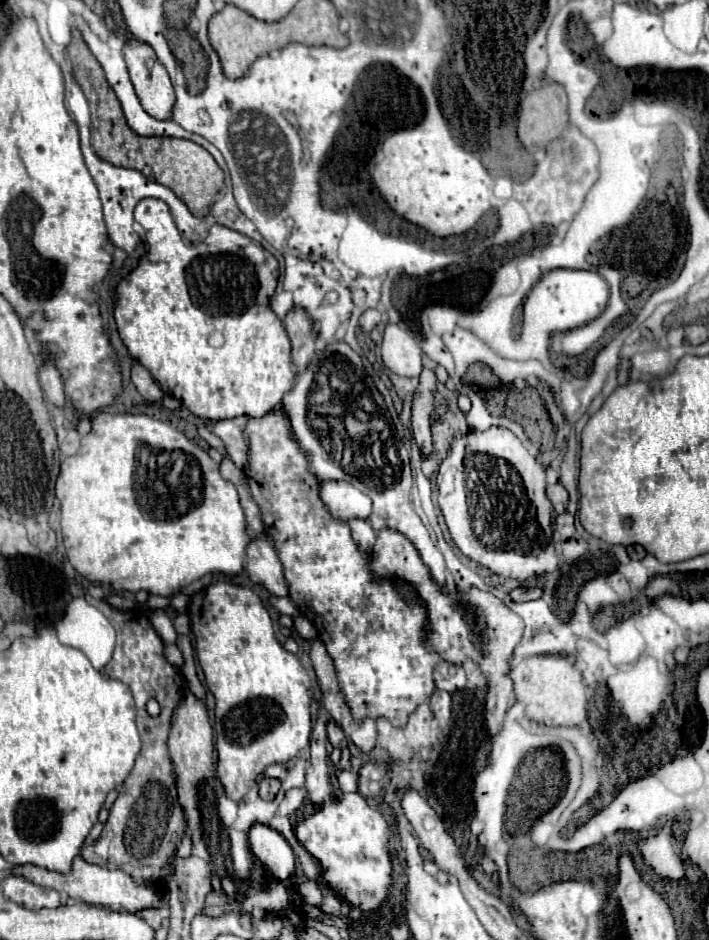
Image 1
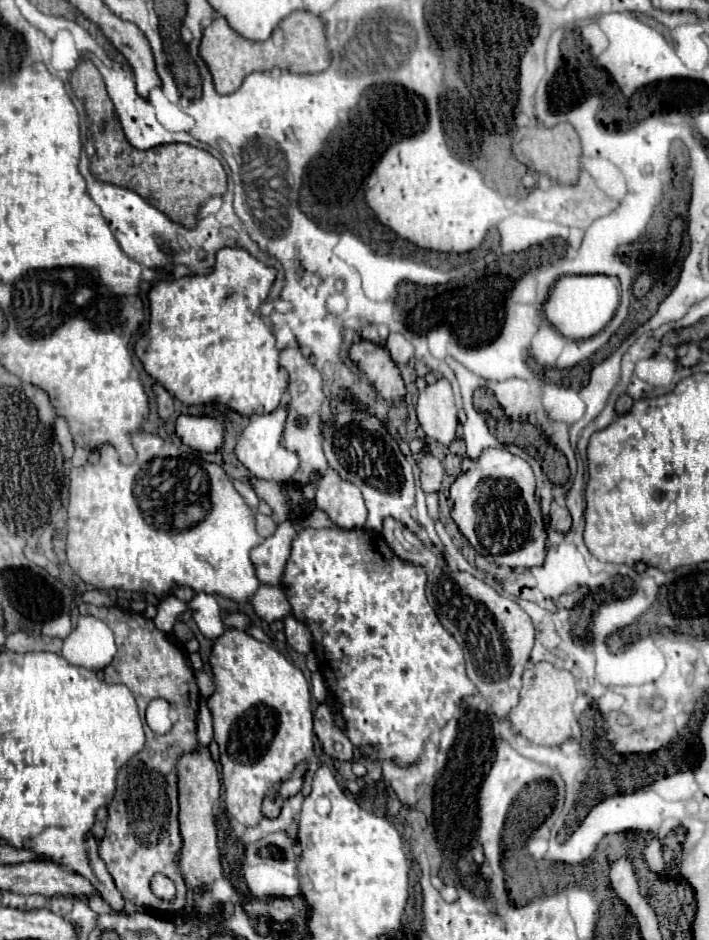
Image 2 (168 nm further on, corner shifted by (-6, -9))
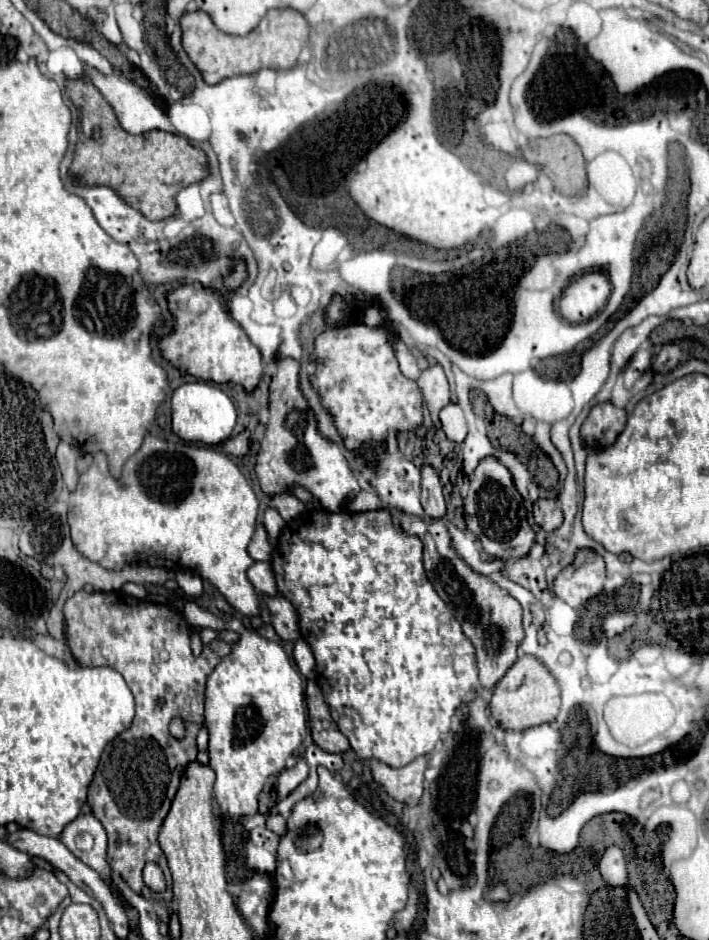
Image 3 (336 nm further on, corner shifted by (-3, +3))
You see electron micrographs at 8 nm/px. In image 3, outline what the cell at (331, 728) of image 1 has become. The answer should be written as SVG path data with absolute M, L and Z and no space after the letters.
M309 680L307 690L305 690L305 700L307 700L307 710L309 710L309 726L311 726L311 736L315 744L331 754L343 754L349 750L347 738L339 732L337 724L333 722L329 708L323 700L323 694L319 686Z

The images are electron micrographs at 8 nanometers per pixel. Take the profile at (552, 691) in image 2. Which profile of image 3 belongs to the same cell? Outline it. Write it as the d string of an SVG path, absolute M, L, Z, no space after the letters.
M521 656L505 676L495 684L493 698L491 698L491 716L497 720L499 726L511 730L525 730L529 726L545 724L555 720L561 706L559 686L549 670L533 656Z

